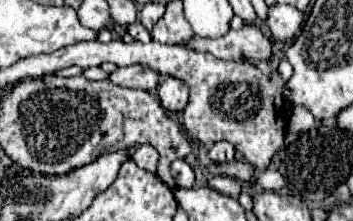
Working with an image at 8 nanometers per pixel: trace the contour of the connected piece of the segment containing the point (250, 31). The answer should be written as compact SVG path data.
M244 26L240 30L230 30L228 34L224 34L220 38L200 38L200 36L196 36L186 46L196 50L196 52L212 52L214 56L218 56L222 60L240 60L242 56L246 56L250 64L258 64L258 60L268 60L270 52L272 52L270 50L270 40L256 26Z

